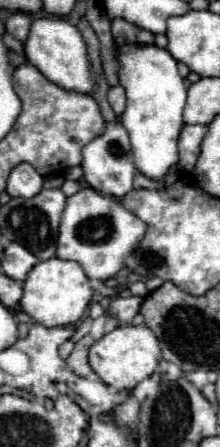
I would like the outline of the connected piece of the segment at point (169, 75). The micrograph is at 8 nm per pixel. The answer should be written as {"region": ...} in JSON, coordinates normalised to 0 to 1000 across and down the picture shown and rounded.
{"region":[[[564,98],[527,112],[536,139],[545,139],[545,188],[573,201],[573,251],[545,260],[555,282],[573,286],[600,322],[609,345],[609,371],[636,389],[655,389],[682,403],[745,403],[782,371],[809,371],[818,345],[809,345],[809,309],[836,286],[827,246],[845,237],[845,192],[827,170],[800,157],[800,134],[773,125],[764,112],[736,112],[718,103],[645,103],[645,98]]]}

